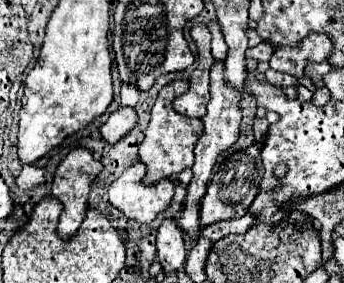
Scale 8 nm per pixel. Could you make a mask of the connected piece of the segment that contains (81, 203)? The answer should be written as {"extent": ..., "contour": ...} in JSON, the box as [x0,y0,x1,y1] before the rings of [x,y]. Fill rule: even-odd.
{"extent":[53,149,103,239],"contour":[[[73,149],[57,167],[55,177],[53,177],[53,197],[61,201],[63,205],[63,213],[59,219],[59,235],[63,239],[71,239],[71,235],[75,235],[75,231],[79,229],[81,221],[85,219],[87,213],[87,199],[89,199],[89,191],[91,191],[91,183],[95,181],[95,177],[103,171],[101,161],[97,161],[89,149]]]}

